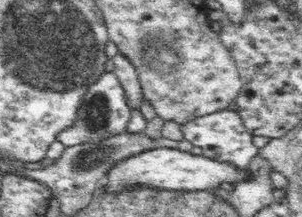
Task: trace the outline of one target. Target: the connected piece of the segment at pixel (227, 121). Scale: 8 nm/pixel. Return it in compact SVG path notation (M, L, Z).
M223 109L180 125L187 142L199 146L202 155L217 162L228 162L237 168L247 168L250 160L258 155L258 148L253 144L252 134L245 128L243 119L237 111Z

